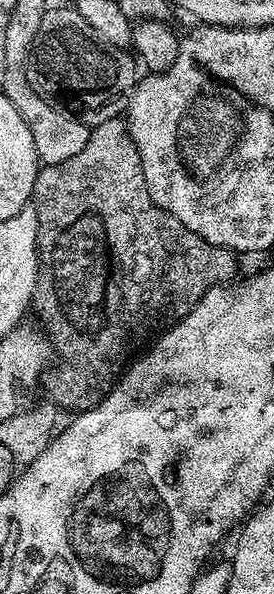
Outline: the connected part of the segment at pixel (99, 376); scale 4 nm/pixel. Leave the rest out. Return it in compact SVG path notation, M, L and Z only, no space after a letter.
M112 117L92 126L89 130L87 147L83 147L83 151L79 151L73 158L63 159L63 163L54 165L41 165L37 171L31 204L38 215L37 263L39 266L31 309L34 314L37 312L38 319L42 321L40 324L43 326L43 332L48 337L52 352L55 354L55 360L43 374L43 385L45 381L45 389L50 397L48 400L54 406L62 405L63 408L70 409L70 414L82 413L100 403L113 390L118 377L125 372L135 355L140 354L154 340L155 335L168 329L170 325L182 321L197 306L199 299L203 299L203 295L211 291L211 287L232 282L238 276L238 254L232 249L224 249L221 245L207 243L207 239L183 227L179 219L171 216L166 209L160 209L151 199L147 191L147 183L143 179L143 163L139 159L139 151L129 138L128 124L121 117Z

